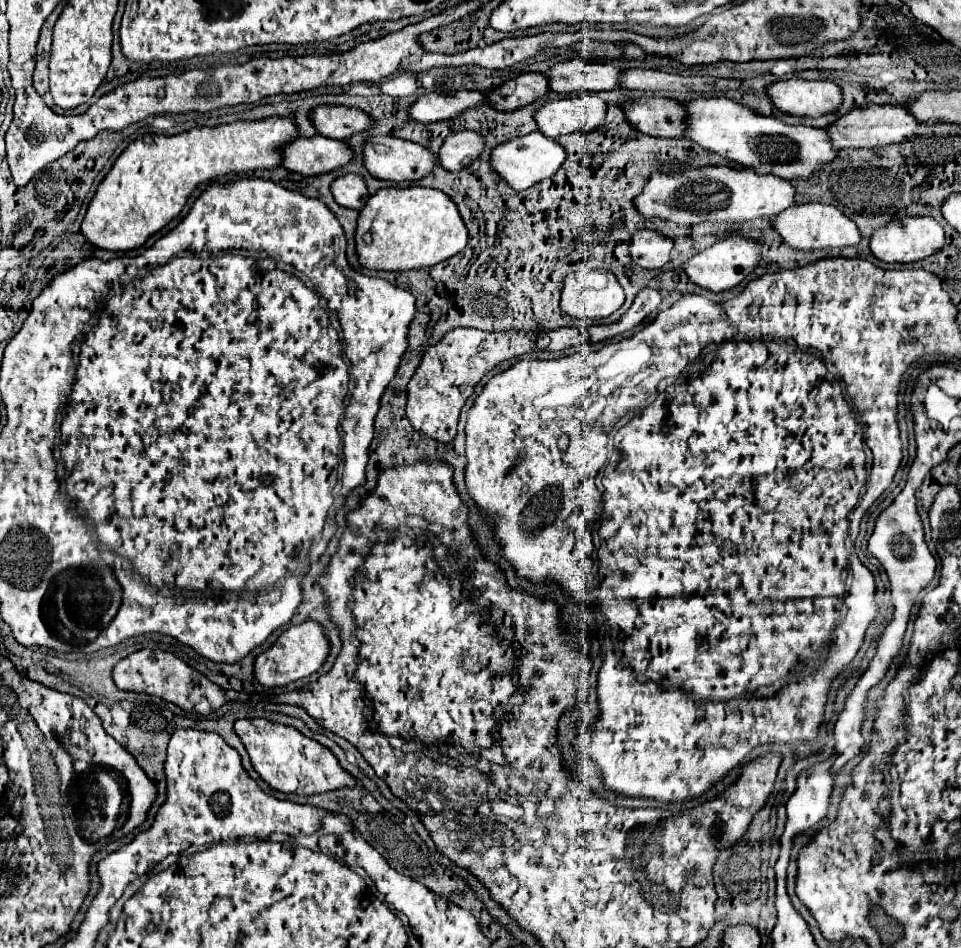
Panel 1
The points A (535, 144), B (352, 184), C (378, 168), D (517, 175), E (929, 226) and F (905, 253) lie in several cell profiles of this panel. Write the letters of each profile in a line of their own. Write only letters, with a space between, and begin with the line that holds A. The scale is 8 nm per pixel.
A D
B
C
E F

